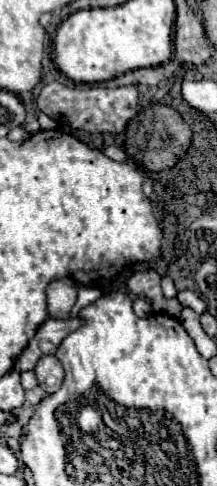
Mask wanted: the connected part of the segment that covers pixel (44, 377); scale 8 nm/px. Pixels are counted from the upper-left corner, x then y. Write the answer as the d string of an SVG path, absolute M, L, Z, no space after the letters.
M42 356L34 368L36 376L38 376L38 384L46 390L46 392L56 392L60 390L62 382L64 382L64 368L60 364L60 360L56 360L56 356Z

